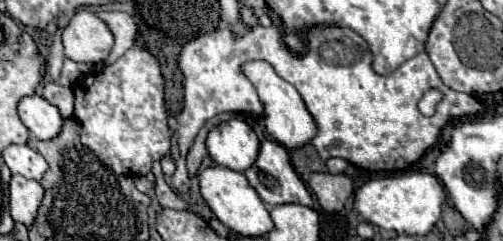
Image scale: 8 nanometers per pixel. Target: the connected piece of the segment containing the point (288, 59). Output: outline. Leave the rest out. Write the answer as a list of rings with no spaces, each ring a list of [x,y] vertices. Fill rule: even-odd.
[[[257,25],[245,37],[235,37],[229,29],[217,29],[183,45],[179,69],[185,75],[185,105],[177,117],[181,157],[175,161],[177,171],[173,175],[173,185],[179,193],[187,193],[191,187],[185,157],[207,119],[223,112],[263,115],[254,86],[241,73],[241,65],[247,61],[263,59],[273,65],[279,77],[295,85],[309,113],[317,121],[319,133],[311,143],[323,161],[341,157],[367,171],[407,169],[437,143],[447,121],[463,115],[475,115],[483,109],[483,103],[477,97],[445,87],[427,53],[407,59],[389,75],[379,75],[373,71],[373,53],[369,51],[367,41],[351,29],[313,27],[307,41],[307,51],[303,55],[295,55],[283,43],[279,27],[275,31],[275,27]],[[429,87],[443,91],[445,99],[437,105],[435,115],[425,117],[419,113],[417,103]]]

